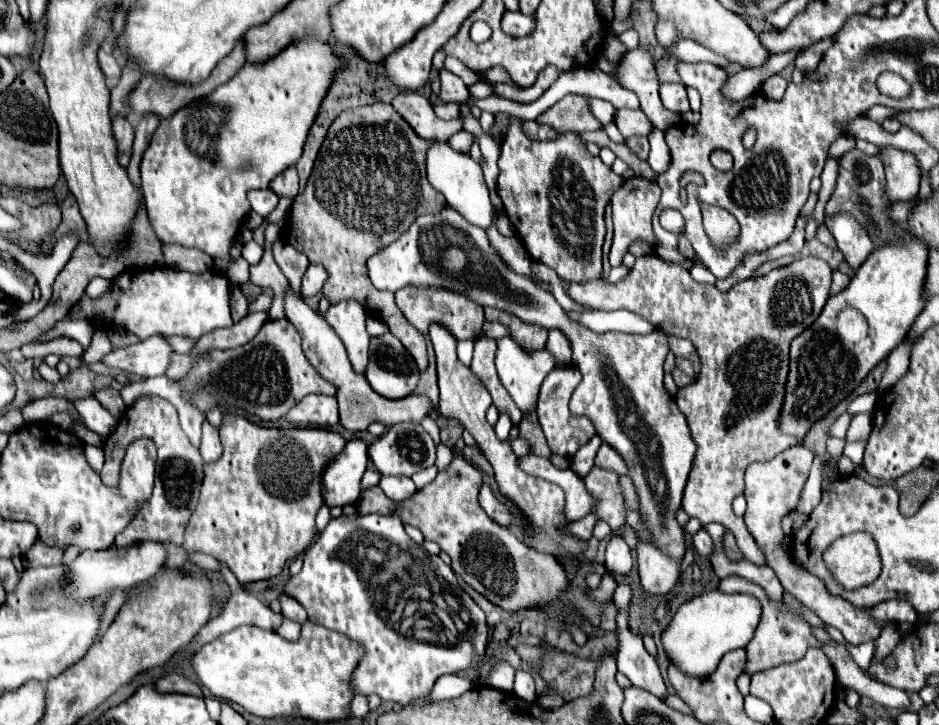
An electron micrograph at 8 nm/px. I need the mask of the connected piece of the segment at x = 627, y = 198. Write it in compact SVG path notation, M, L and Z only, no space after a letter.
M630 177L624 181L624 185L612 195L612 219L614 219L614 243L610 251L610 265L618 267L622 265L624 255L628 253L628 247L642 239L656 247L656 235L652 231L652 213L660 201L660 187L654 181L642 179L642 177Z

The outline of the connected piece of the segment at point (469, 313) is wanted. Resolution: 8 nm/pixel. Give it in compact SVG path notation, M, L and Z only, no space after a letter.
M408 285L396 291L396 303L400 311L406 315L406 319L424 335L428 335L428 329L432 323L438 323L444 329L448 329L458 341L476 339L484 323L482 307L476 305L474 301L468 301L466 297L460 297L458 293L436 293L436 289L420 289L420 287Z

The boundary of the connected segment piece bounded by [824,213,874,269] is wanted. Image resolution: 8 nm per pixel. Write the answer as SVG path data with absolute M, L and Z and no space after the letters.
M836 213L824 219L824 225L834 235L838 249L842 251L846 263L852 269L858 269L874 251L866 229L848 213Z

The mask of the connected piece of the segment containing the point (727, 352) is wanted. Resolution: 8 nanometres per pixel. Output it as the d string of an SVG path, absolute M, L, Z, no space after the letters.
M642 255L636 259L626 279L622 279L620 283L611 284L598 280L584 285L572 283L568 289L568 295L580 305L590 305L598 311L628 309L652 323L656 329L668 335L686 337L694 343L702 371L690 385L680 387L674 397L678 409L686 415L692 439L698 447L688 477L688 485L684 489L682 509L690 517L698 517L702 525L712 521L722 523L726 529L734 533L738 549L744 553L744 559L760 567L766 565L766 557L754 541L754 537L750 535L750 531L746 529L744 521L734 515L732 501L736 495L744 493L744 471L750 463L770 461L790 445L800 443L796 441L796 437L788 437L780 433L776 427L776 413L780 411L780 397L784 397L784 381L788 375L788 345L796 335L800 335L806 327L810 327L816 321L818 313L822 311L830 295L830 283L832 267L824 259L808 255L766 275L740 281L730 291L722 293L714 284L694 281L688 269L684 269L678 263L668 263L658 255Z

